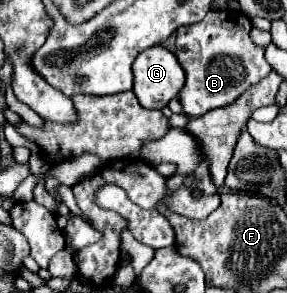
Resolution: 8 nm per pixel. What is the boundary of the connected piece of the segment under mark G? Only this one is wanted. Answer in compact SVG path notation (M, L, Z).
M159 45L145 49L135 59L133 75L133 93L145 109L163 109L179 95L185 83L185 73L177 57Z

